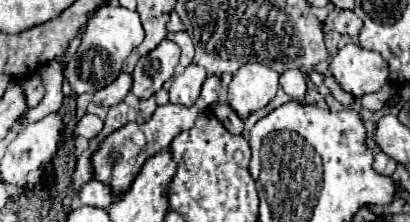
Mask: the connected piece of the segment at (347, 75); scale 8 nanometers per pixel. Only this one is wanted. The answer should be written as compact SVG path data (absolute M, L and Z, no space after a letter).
M357 44L343 46L329 62L331 76L339 86L355 98L381 90L389 80L389 68L385 60L371 50L363 50Z

